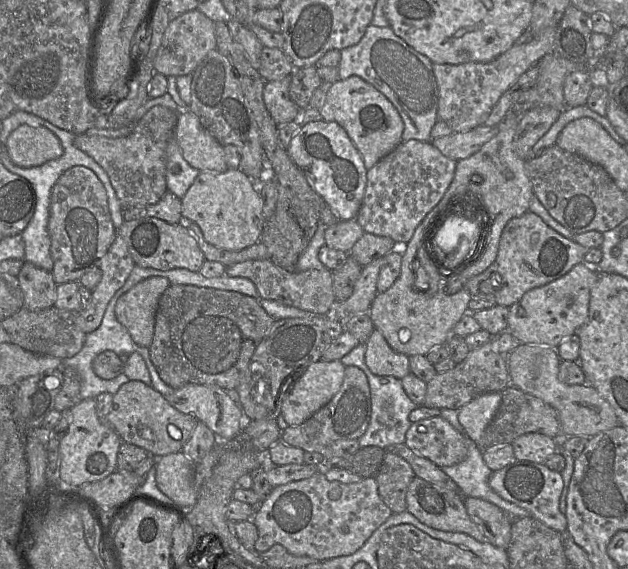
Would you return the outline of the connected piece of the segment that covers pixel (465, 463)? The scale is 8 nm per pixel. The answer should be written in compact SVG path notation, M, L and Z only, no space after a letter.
M469 438L467 447L468 453L462 462L441 468L458 485L461 495L488 501L502 509L512 519L530 516L527 510L503 499L491 489L489 479L493 471L485 464L483 452L476 442Z

